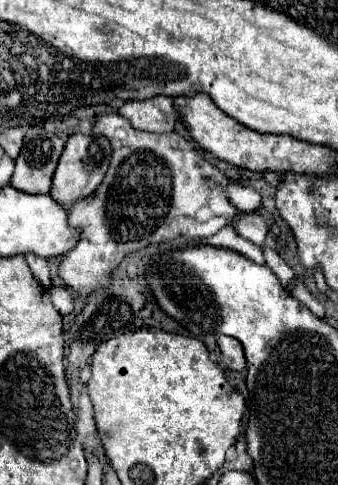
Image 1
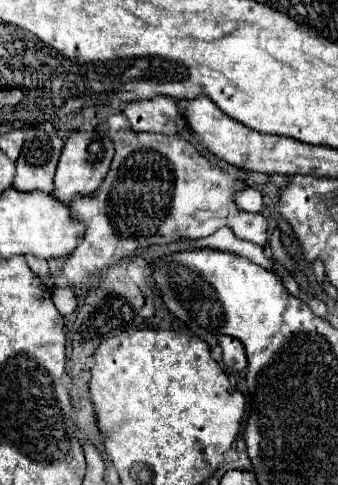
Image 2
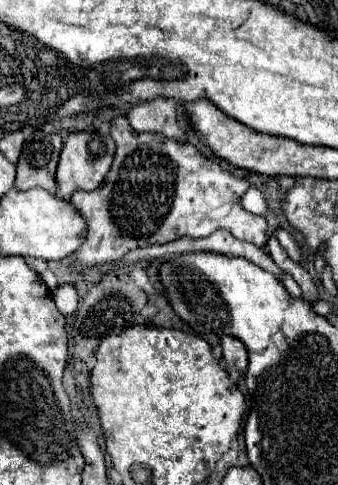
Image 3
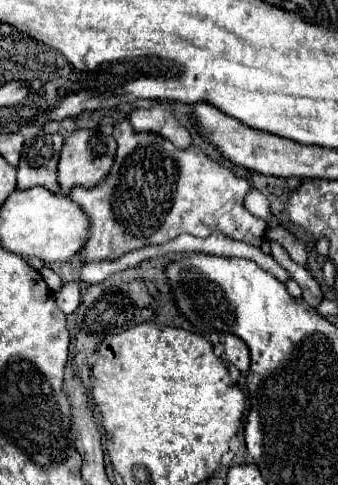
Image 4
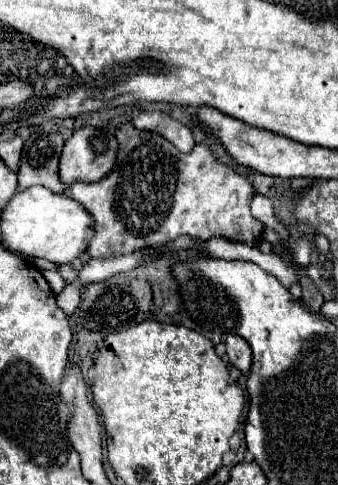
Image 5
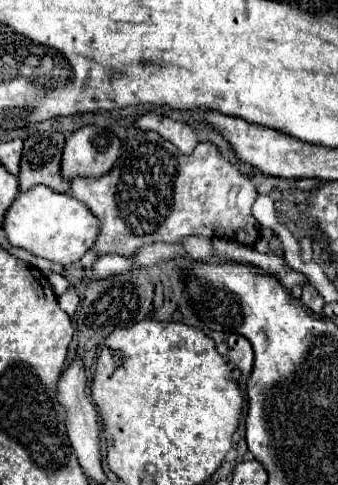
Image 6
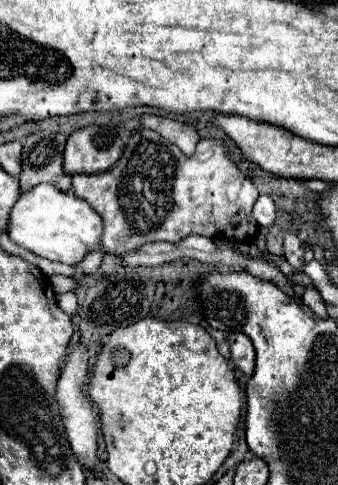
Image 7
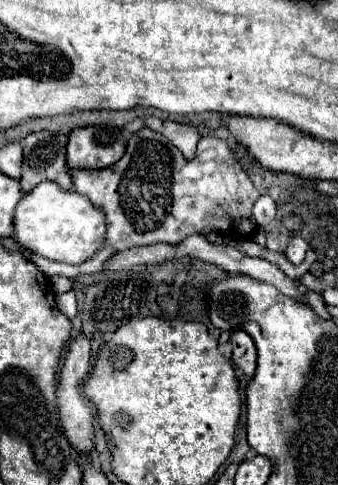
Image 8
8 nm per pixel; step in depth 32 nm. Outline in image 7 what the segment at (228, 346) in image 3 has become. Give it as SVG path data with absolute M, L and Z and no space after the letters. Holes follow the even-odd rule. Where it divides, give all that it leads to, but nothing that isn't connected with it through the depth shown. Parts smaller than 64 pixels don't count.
M232 332L228 336L228 342L230 342L230 352L232 352L234 366L250 376L254 372L254 360L256 360L252 340L242 332Z

